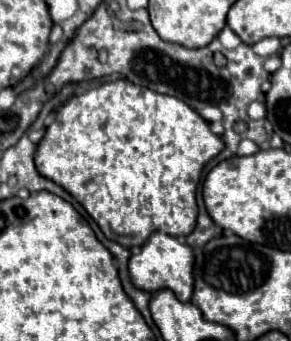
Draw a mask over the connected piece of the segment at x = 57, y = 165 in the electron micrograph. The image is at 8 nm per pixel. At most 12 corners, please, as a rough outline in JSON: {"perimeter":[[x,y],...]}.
{"perimeter":[[106,82],[36,168],[126,248],[196,226],[224,150],[186,102]]}

